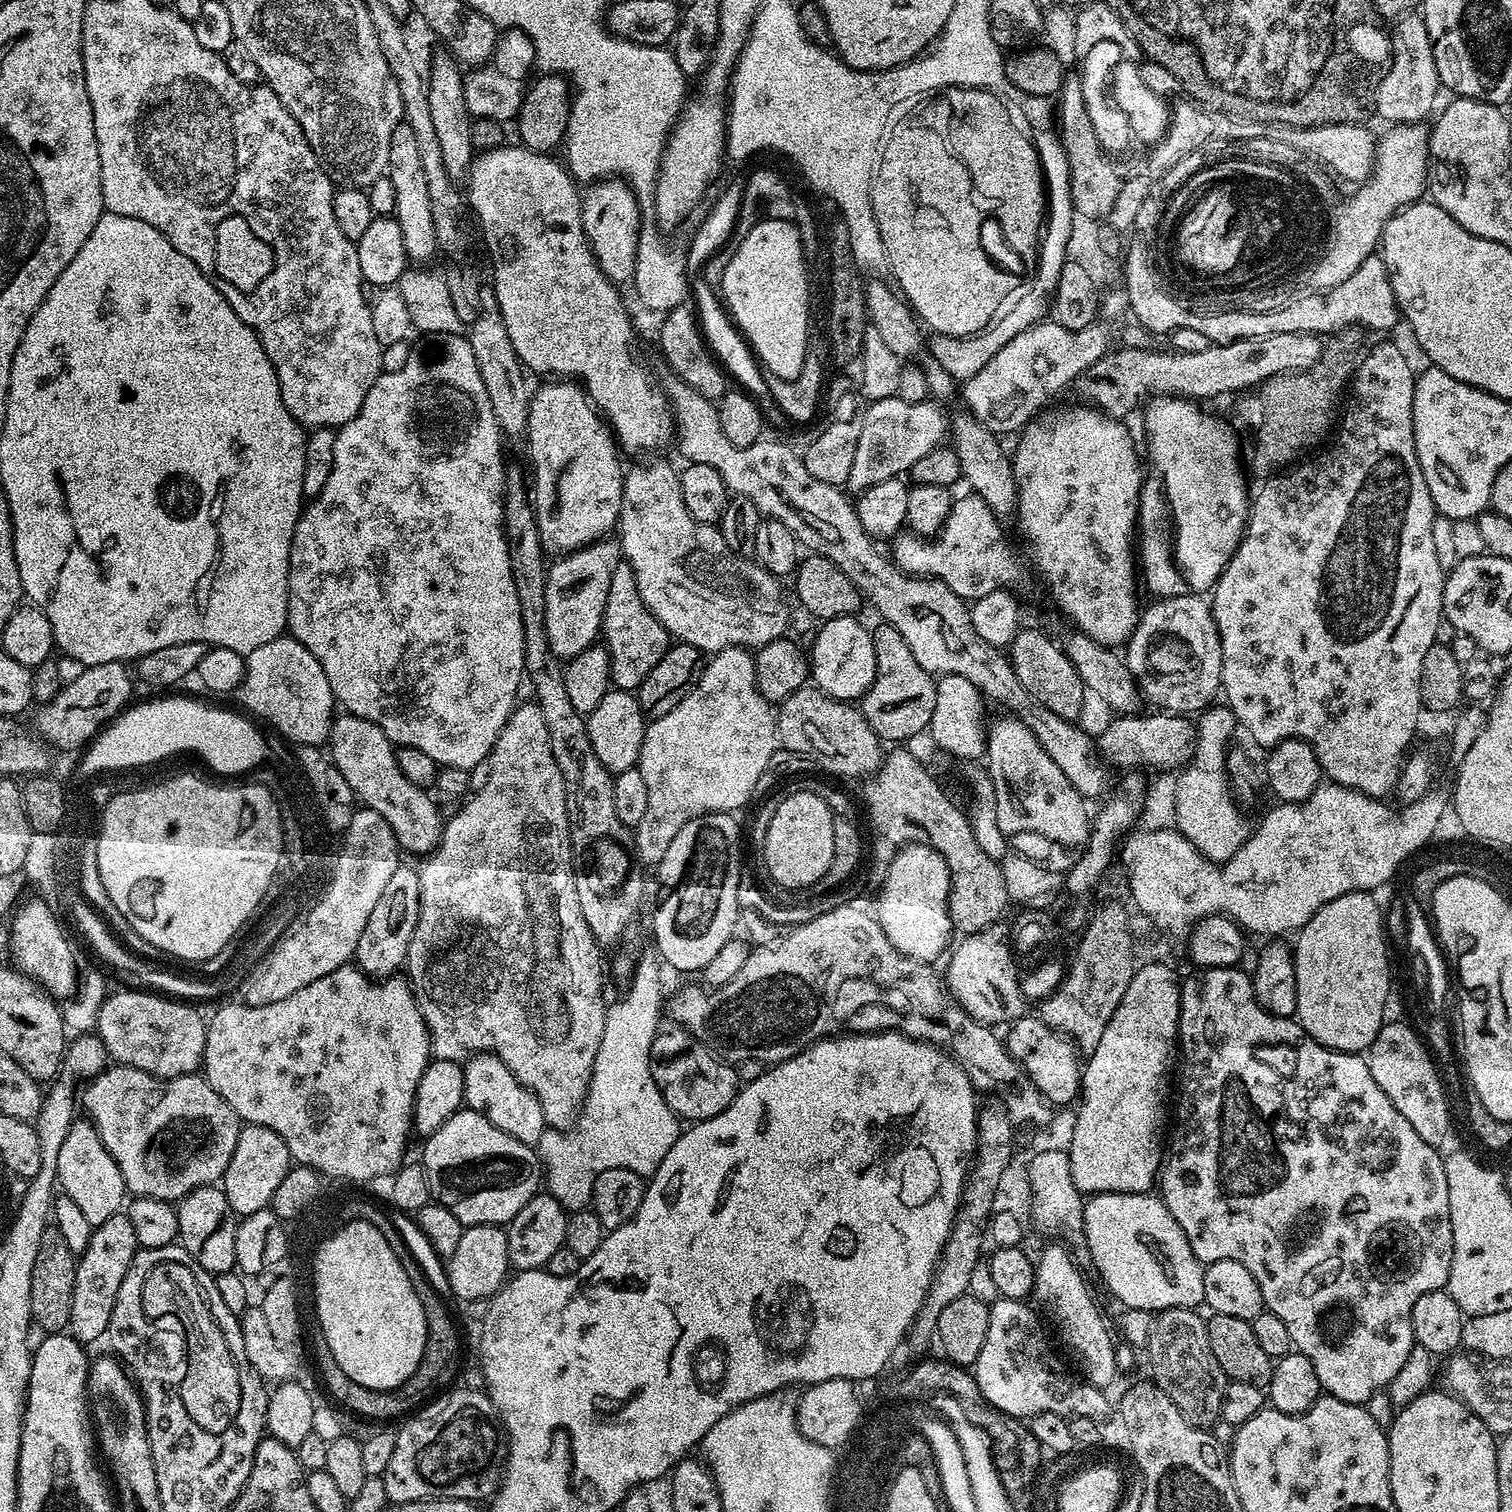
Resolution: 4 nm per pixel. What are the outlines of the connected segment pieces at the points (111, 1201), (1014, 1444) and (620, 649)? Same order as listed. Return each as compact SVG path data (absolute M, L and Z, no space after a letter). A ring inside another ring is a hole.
M87 1118L73 1119L70 1134L66 1134L66 1142L62 1142L62 1150L58 1150L56 1178L59 1191L82 1210L83 1217L93 1226L106 1222L106 1218L110 1218L125 1207L126 1189L122 1170L118 1162L114 1162L110 1150L102 1146L102 1138L98 1130Z
M920 1358L920 1361L909 1370L908 1377L900 1384L900 1389L898 1390L899 1395L903 1397L906 1394L932 1392L931 1394L943 1394L955 1398L958 1402L958 1406L962 1406L966 1418L970 1418L970 1422L974 1422L974 1426L982 1426L982 1430L986 1430L986 1434L990 1438L994 1466L998 1470L998 1478L1002 1482L1002 1486L1006 1490L1006 1498L1010 1498L1010 1502L1016 1500L1016 1504L1020 1504L1020 1500L1024 1500L1024 1488L1028 1488L1028 1480L1033 1480L1034 1472L1038 1471L1042 1465L1040 1461L1041 1446L1034 1438L1031 1427L1029 1427L1023 1419L1006 1414L1002 1410L998 1410L994 1407L994 1405L984 1397L975 1375L973 1375L965 1365L951 1364L951 1362L943 1358L937 1358L937 1360L924 1359L928 1358Z
M618 574L610 582L610 594L604 611L602 644L608 649L611 664L611 683L620 690L636 690L646 674L662 662L670 647L670 637L662 622L654 618L651 612L640 603L640 594L636 590L636 578L631 574ZM620 596L628 605L625 616L620 613Z

